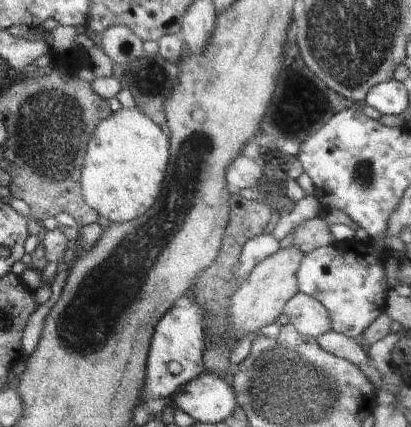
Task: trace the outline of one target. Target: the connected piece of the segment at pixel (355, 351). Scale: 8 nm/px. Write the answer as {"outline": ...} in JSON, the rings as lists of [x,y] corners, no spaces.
{"outline":[[[329,330],[329,332],[321,334],[316,339],[316,342],[325,352],[329,352],[329,354],[333,354],[333,356],[347,362],[351,362],[351,364],[367,364],[369,366],[375,364],[359,339],[351,339],[333,330]]]}

